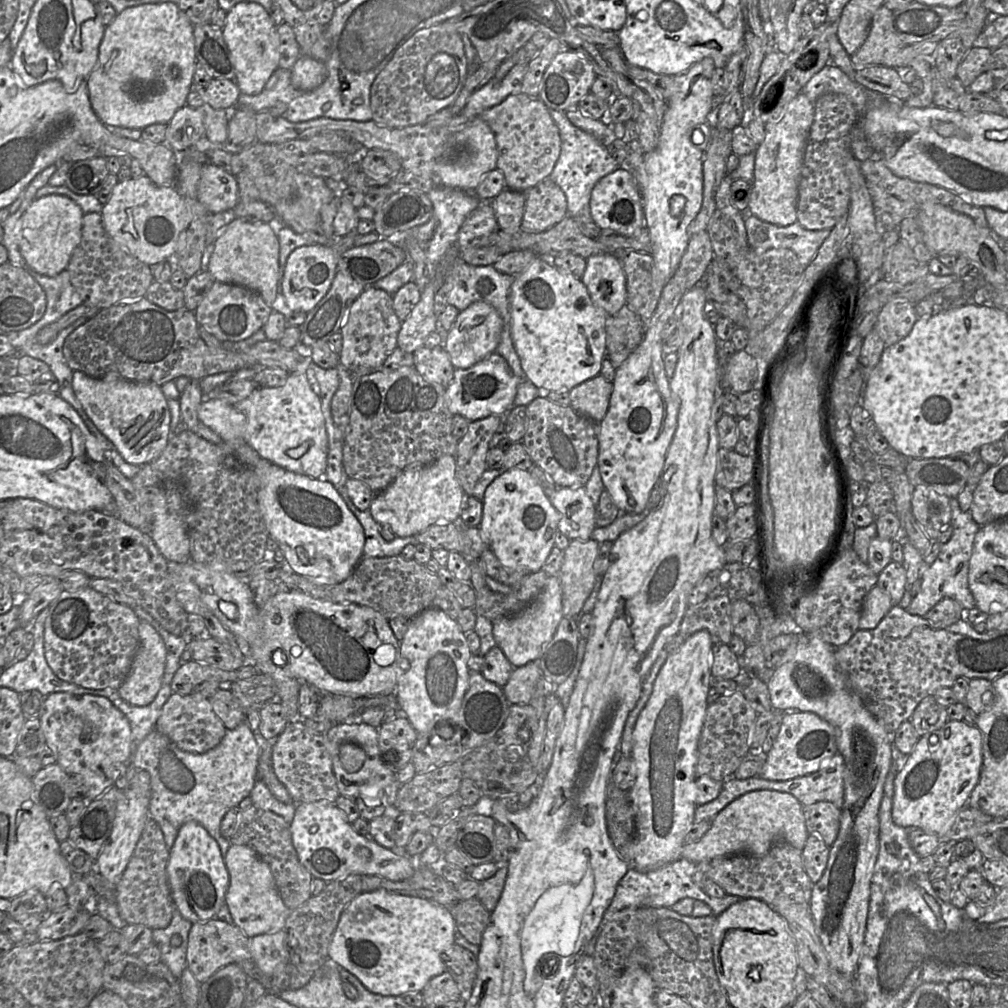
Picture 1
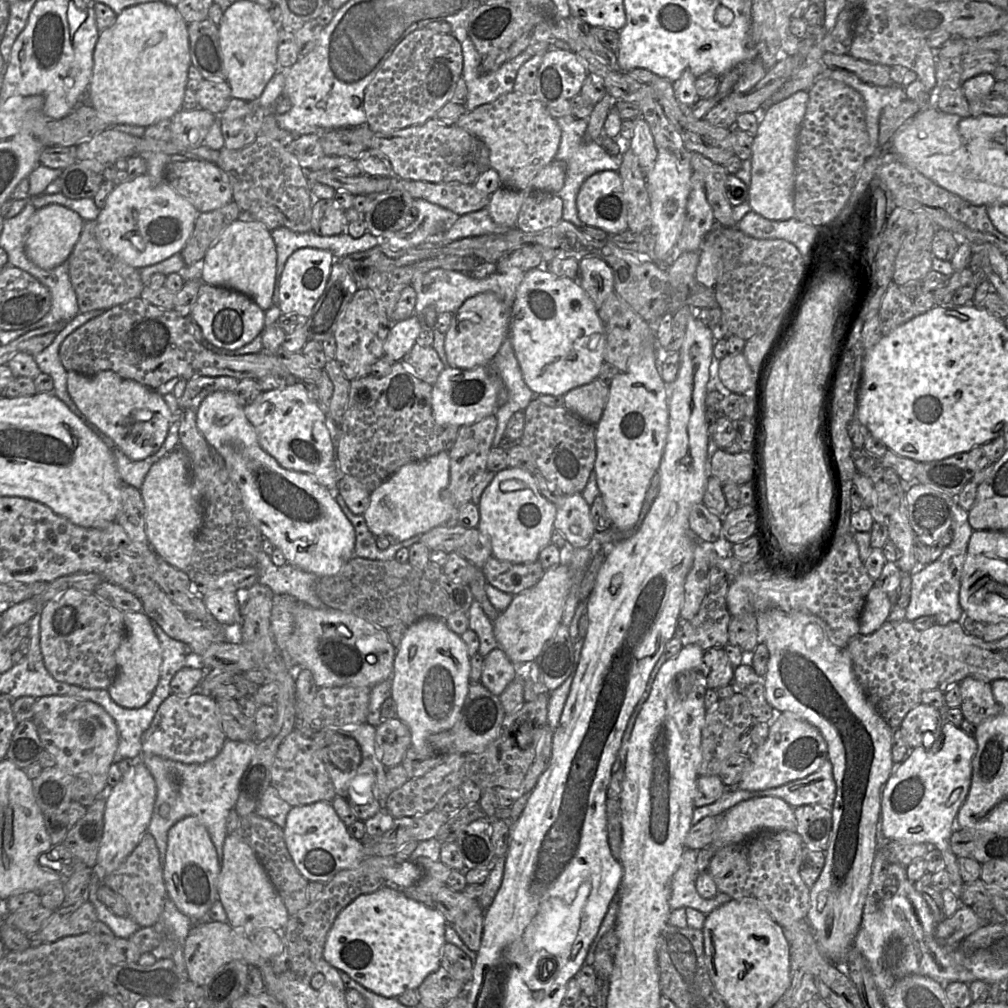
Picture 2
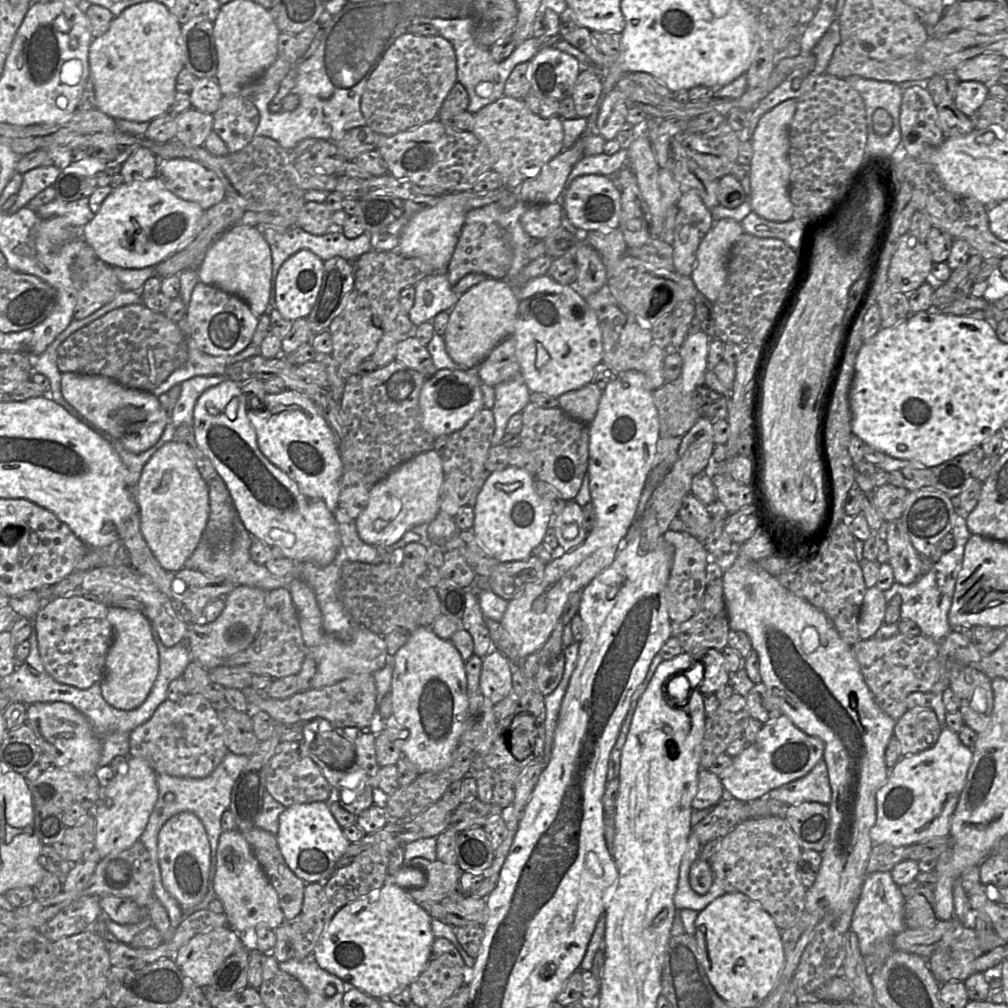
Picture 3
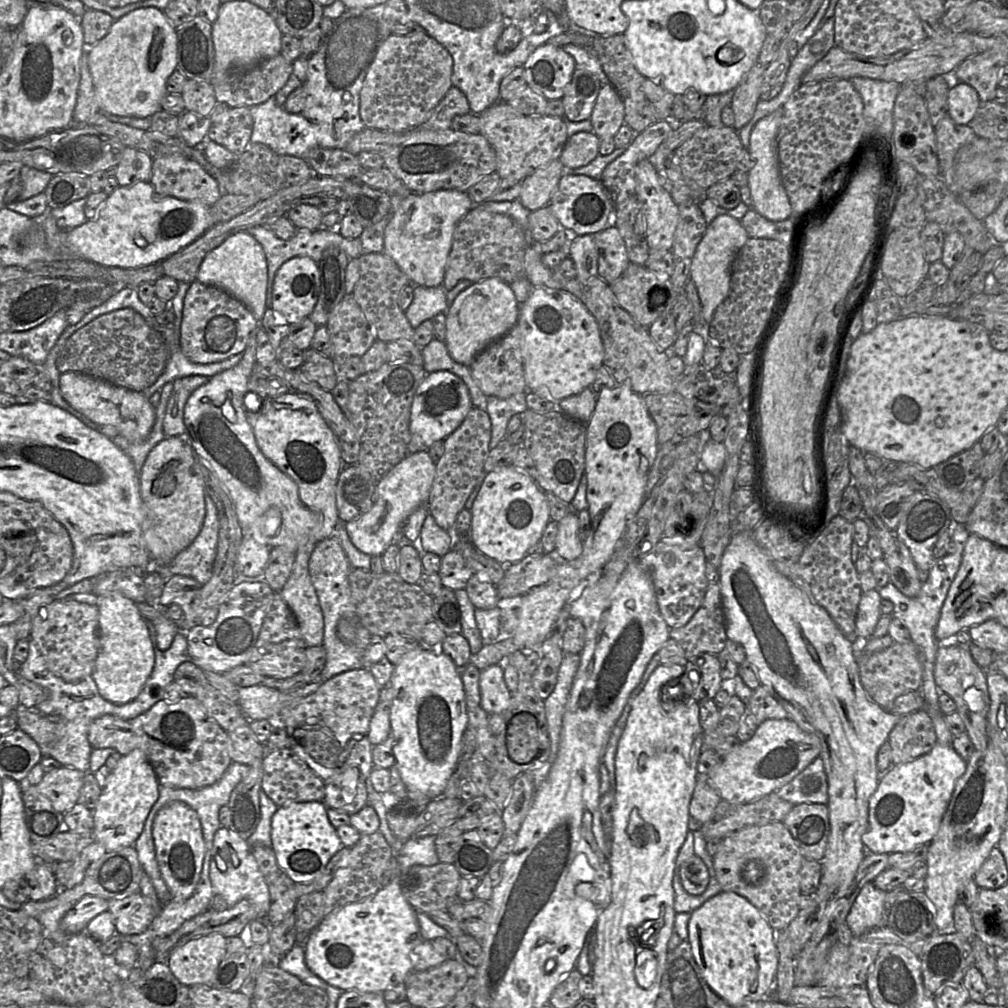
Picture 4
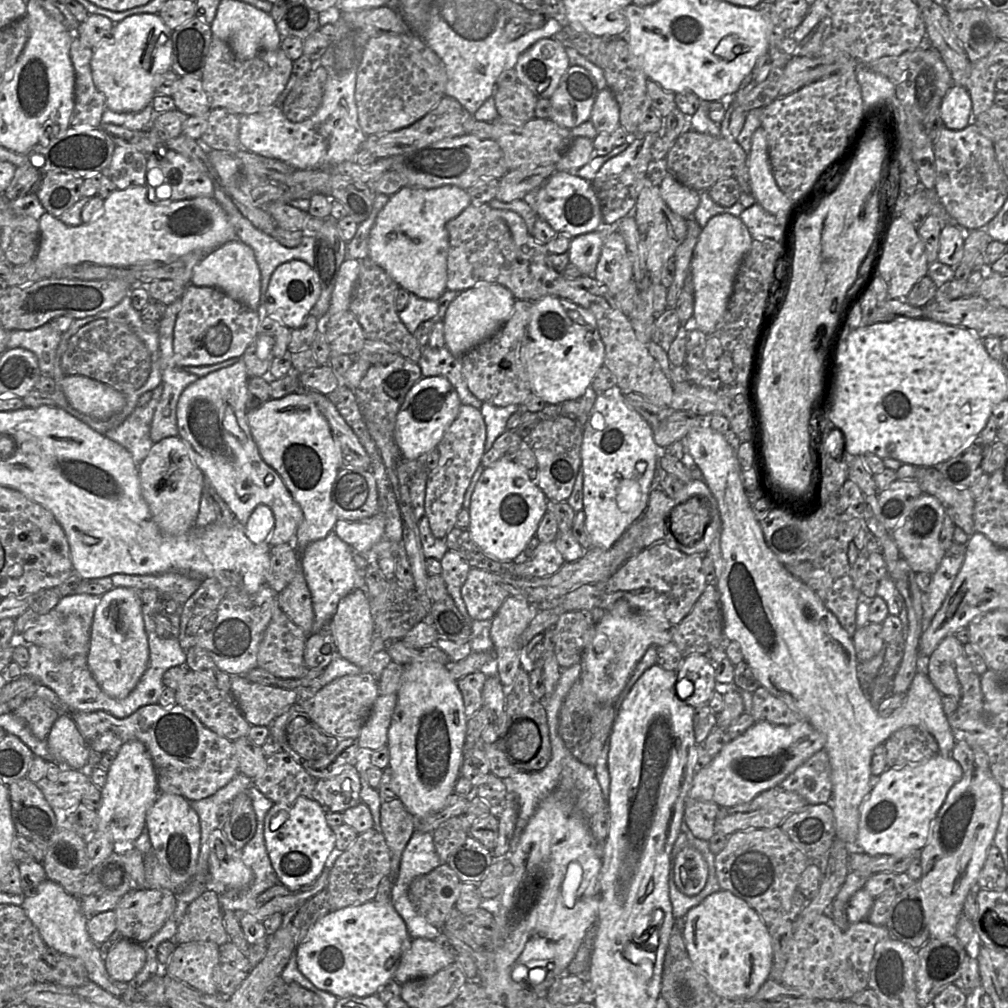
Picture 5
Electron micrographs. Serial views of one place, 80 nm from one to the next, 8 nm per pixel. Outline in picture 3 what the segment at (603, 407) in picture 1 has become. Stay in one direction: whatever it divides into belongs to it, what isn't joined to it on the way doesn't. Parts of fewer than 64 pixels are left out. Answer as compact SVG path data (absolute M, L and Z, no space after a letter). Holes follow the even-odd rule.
M590 382L580 389L561 395L558 407L573 419L590 424L596 416L602 392L595 383Z

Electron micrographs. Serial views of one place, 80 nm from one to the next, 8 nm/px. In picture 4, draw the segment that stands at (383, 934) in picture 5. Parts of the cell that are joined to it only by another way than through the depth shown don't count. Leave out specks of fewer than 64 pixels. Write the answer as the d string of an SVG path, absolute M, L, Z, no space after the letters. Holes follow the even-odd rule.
M401 872L391 883L365 899L334 910L309 934L304 943L305 963L319 978L343 992L383 993L404 983L413 970L412 952L423 941L416 910L401 890Z

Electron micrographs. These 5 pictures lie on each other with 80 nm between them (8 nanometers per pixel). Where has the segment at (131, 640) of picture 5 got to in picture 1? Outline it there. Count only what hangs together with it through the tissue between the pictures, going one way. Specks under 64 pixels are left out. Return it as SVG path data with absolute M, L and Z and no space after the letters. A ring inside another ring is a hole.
M140 621L139 647L131 668L117 689L119 696L133 706L146 706L155 698L165 668L166 650L156 630Z

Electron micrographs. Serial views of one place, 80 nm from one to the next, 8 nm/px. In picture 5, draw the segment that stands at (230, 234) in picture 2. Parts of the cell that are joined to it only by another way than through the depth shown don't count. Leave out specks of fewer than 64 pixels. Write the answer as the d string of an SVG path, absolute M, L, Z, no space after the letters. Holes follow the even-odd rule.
M238 239L227 242L205 254L193 268L190 284L220 289L248 308L260 310L260 270L252 248Z

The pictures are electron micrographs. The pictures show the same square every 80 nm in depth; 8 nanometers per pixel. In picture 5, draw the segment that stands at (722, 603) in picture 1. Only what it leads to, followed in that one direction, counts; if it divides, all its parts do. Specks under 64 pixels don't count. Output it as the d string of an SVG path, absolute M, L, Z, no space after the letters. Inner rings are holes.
M707 584L688 615L669 631L683 658L705 655L722 645L723 621L717 587Z

